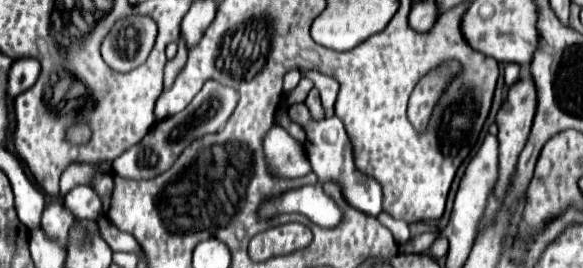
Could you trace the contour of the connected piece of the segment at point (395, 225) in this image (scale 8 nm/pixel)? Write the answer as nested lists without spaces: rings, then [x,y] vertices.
[[[381,213],[379,217],[377,217],[391,233],[393,233],[393,237],[395,237],[395,241],[399,243],[399,245],[403,245],[405,241],[409,241],[409,225],[403,221],[403,219],[395,219],[395,217],[391,217],[389,213]]]

